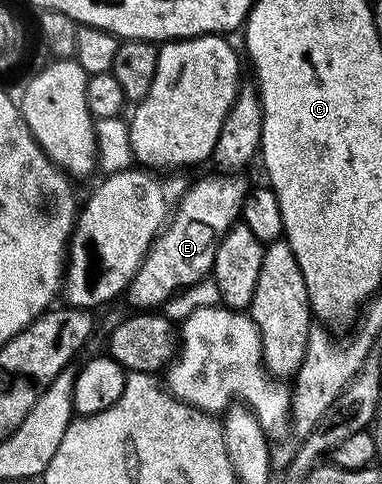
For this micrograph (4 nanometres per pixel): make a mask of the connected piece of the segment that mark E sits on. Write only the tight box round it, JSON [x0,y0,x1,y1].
[127,171,251,311]

